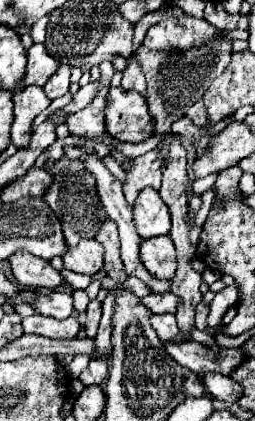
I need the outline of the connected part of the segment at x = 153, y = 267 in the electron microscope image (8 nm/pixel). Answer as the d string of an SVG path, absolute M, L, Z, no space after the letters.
M168 235L146 239L142 243L142 263L152 277L170 281L176 273L176 253L172 239Z

